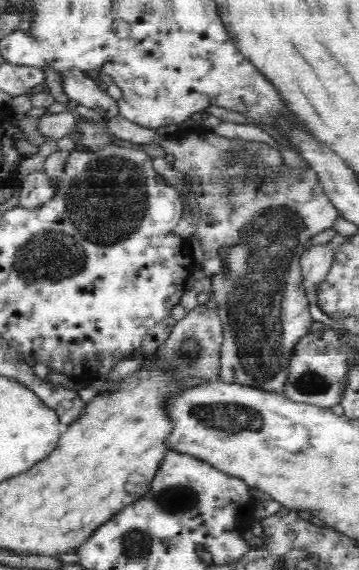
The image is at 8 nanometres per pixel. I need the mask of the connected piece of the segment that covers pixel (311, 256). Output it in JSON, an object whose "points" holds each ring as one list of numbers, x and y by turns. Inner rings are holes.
{"points":[[329,243,317,244,306,249,299,262,301,273,305,275,305,282,312,287,323,283,334,256,335,253,331,251]]}

